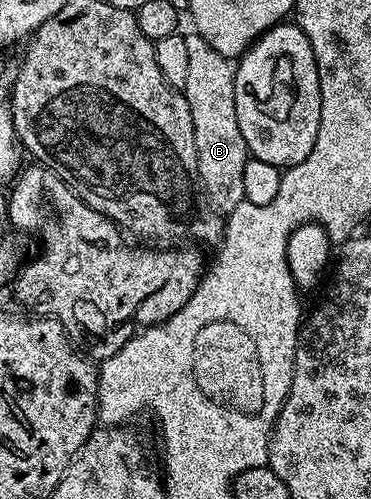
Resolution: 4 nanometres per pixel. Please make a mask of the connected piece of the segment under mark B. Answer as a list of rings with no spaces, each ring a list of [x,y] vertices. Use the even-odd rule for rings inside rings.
[[[198,34],[185,35],[185,47],[189,71],[181,91],[189,102],[189,114],[193,114],[199,182],[206,199],[220,213],[226,214],[232,212],[248,195],[249,153],[245,138],[241,138],[241,126],[237,126],[235,64],[232,57],[217,54],[217,50],[213,50],[213,46],[209,46],[209,42],[205,42],[205,38]]]

